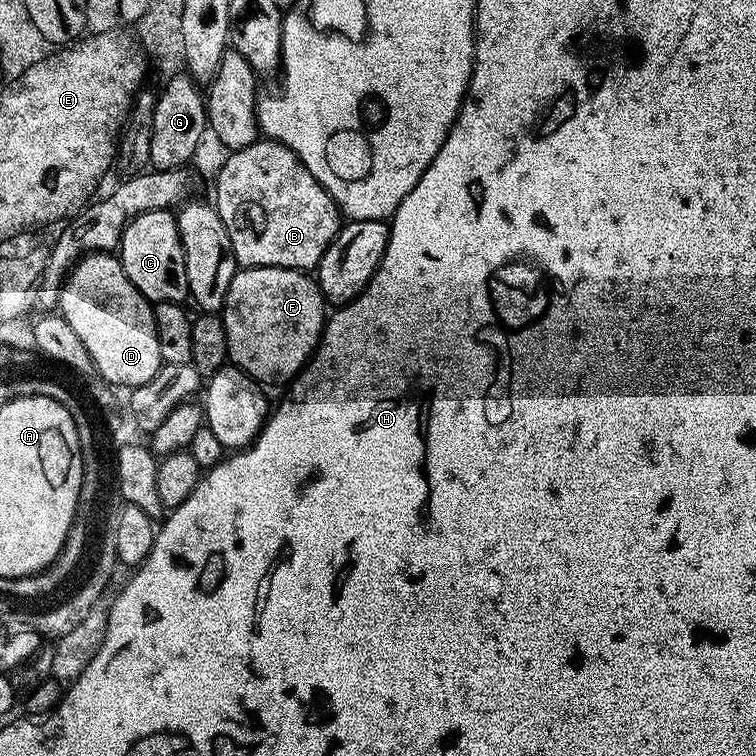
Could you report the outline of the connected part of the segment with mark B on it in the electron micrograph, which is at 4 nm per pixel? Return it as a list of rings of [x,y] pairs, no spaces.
[[[258,138],[250,146],[229,151],[214,183],[214,207],[230,234],[240,268],[315,269],[342,227],[332,195],[279,140]]]

